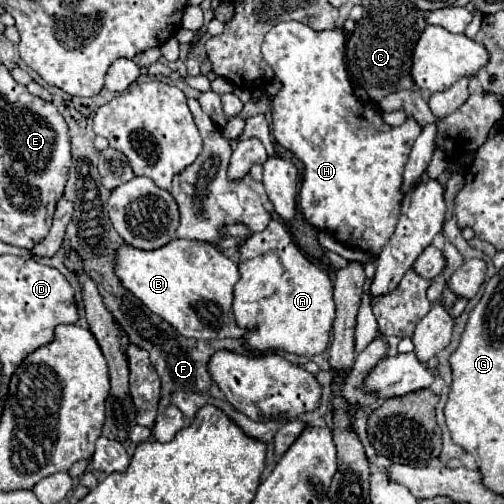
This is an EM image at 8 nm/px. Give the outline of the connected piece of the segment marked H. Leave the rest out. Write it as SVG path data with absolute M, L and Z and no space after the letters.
M278 22L266 34L262 56L282 82L282 90L272 106L272 136L304 164L298 200L304 218L348 248L378 254L394 234L402 204L402 170L408 160L408 150L422 128L414 120L406 120L400 128L392 128L382 122L372 102L362 102L354 96L344 64L344 42L342 30L316 32L300 22Z

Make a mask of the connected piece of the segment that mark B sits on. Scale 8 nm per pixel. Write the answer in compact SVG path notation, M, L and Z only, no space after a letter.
M174 238L162 248L140 250L134 246L116 248L114 274L122 286L132 292L150 312L166 320L186 338L242 338L244 330L236 326L232 314L232 288L238 266L208 242Z

